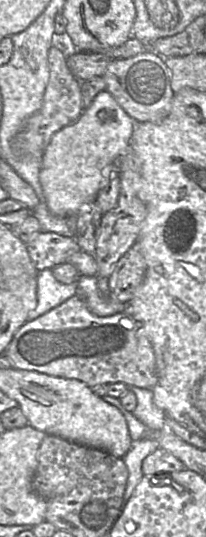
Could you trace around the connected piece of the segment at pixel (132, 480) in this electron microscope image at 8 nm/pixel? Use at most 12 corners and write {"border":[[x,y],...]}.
{"border":[[156,439],[132,441],[122,457],[129,473],[123,506],[144,476],[143,460],[160,447]]}

